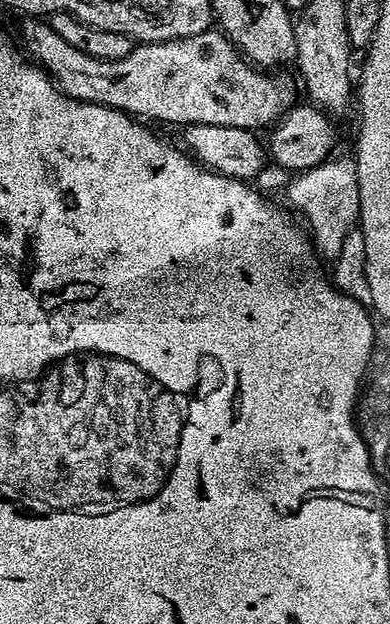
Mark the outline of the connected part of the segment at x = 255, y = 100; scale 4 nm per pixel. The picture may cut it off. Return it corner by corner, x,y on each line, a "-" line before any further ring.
25,17
20,21
22,22
20,46
24,54
53,80
53,86
57,90
67,97
78,99
80,103
101,103
105,107
126,111
129,115
140,117
145,121
158,119
161,123
181,123
180,125
202,123
213,126
269,129
290,107
294,106
296,100
293,99
297,91
293,88
292,74
277,75
281,73
270,73
254,65
220,29
210,29
198,35
162,43
137,43
133,51
127,53
125,57
107,61
95,59
87,52
75,49
73,45
67,45
67,41
59,37
59,33
55,33
53,26
40,18

